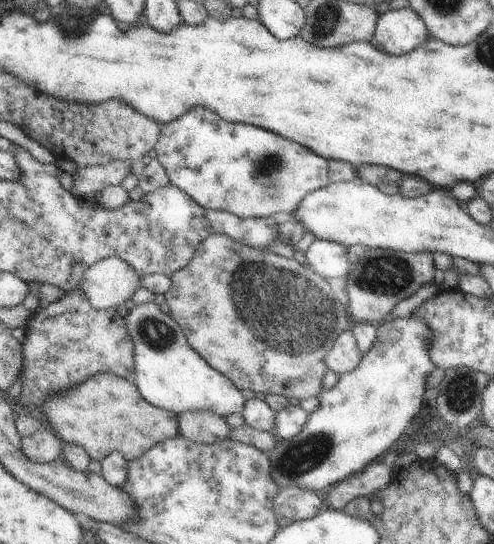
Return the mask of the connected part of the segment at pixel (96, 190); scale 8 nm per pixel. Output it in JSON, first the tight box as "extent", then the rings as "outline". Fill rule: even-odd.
{"extent":[70,160,133,202],"outline":[[[116,160],[109,164],[77,164],[77,171],[73,173],[73,186],[70,193],[77,202],[95,202],[97,195],[108,186],[118,186],[128,174],[133,174],[130,171],[131,164],[125,160]]]}

